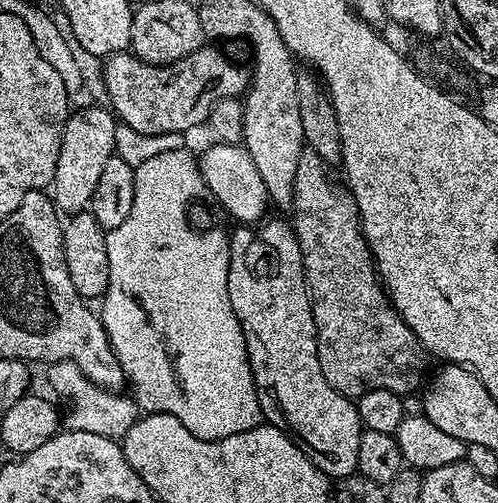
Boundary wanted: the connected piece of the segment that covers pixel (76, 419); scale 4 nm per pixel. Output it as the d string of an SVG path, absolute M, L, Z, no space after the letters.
M57 361L47 367L47 382L61 396L71 396L71 408L65 422L66 429L94 433L113 441L124 439L126 432L137 422L137 404L128 395L97 386L82 374L74 361Z

